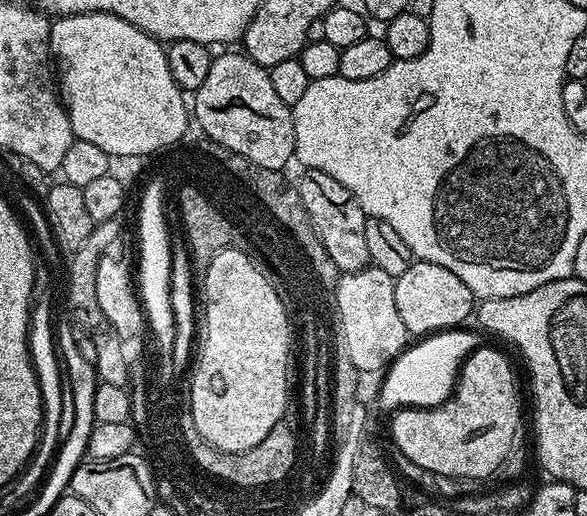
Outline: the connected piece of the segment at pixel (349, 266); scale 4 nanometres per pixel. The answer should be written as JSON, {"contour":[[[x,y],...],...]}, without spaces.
{"contour":[[[307,170],[299,183],[300,199],[309,219],[324,244],[327,254],[342,273],[363,270],[370,265],[365,241],[367,216],[356,198],[340,181],[320,170]]]}

